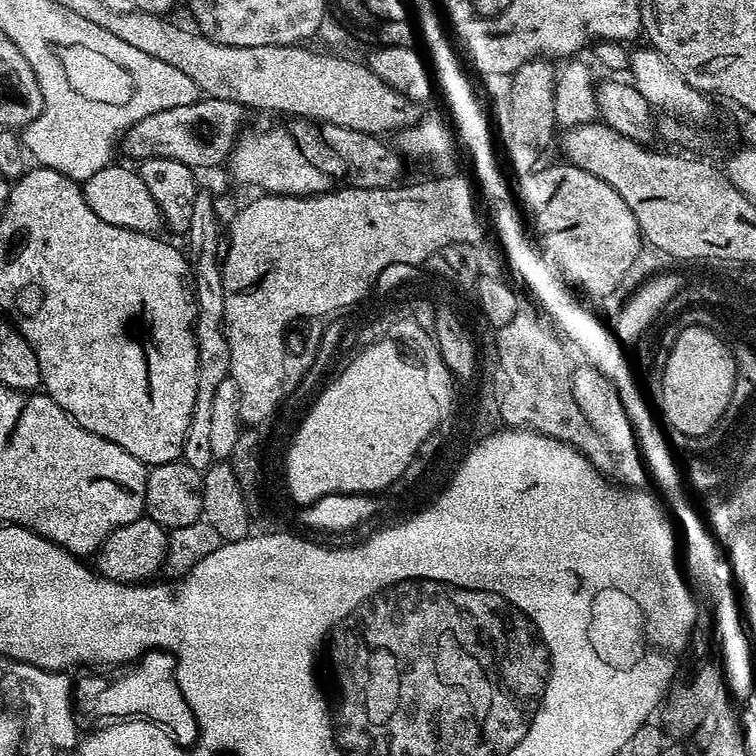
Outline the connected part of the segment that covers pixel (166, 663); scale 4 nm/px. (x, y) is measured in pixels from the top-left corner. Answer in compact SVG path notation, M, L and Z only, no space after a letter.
M148 656L144 664L136 664L136 668L128 668L128 672L116 672L116 676L104 676L104 680L86 680L80 676L74 684L74 700L84 712L94 718L103 718L109 712L148 712L147 717L153 725L161 724L167 735L179 747L187 750L196 742L196 719L178 685L172 684L172 660L168 656Z

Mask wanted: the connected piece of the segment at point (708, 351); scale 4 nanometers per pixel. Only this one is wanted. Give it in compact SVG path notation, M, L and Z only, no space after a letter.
M688 326L676 340L668 365L664 368L664 400L668 403L668 420L684 436L703 438L724 416L732 391L738 383L738 363L734 352L724 345L716 332L703 326Z

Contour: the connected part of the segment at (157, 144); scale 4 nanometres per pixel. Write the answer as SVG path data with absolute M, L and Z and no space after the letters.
M213 96L195 100L186 106L158 110L158 114L150 114L150 118L134 122L124 131L122 152L124 148L125 154L129 156L127 159L133 160L132 162L166 158L182 162L193 170L216 168L219 164L221 167L236 144L244 115L246 115L244 105Z

